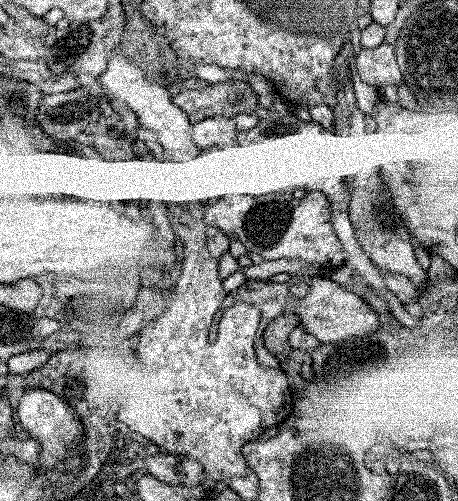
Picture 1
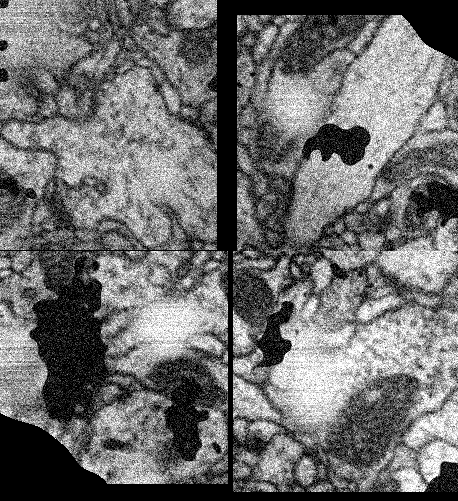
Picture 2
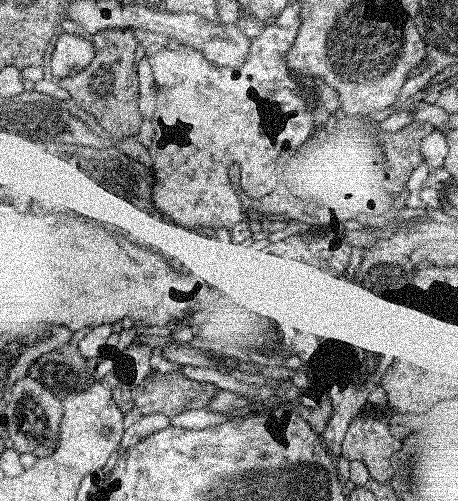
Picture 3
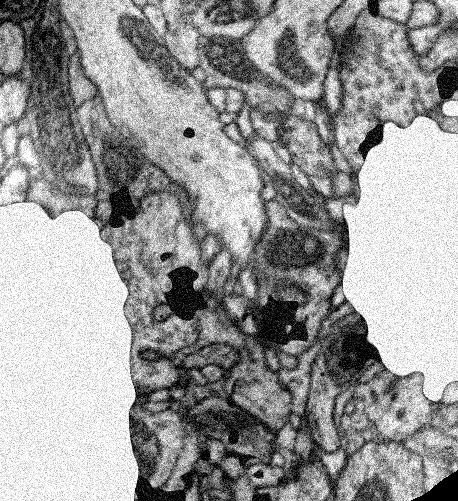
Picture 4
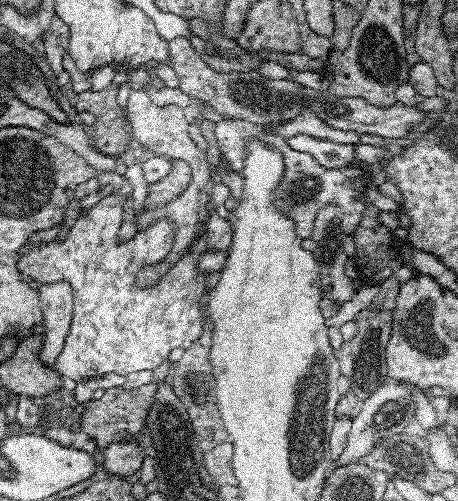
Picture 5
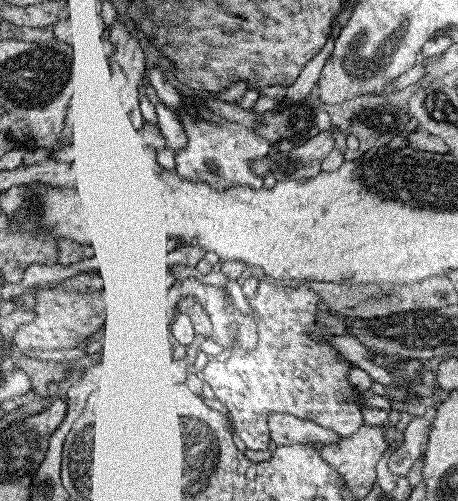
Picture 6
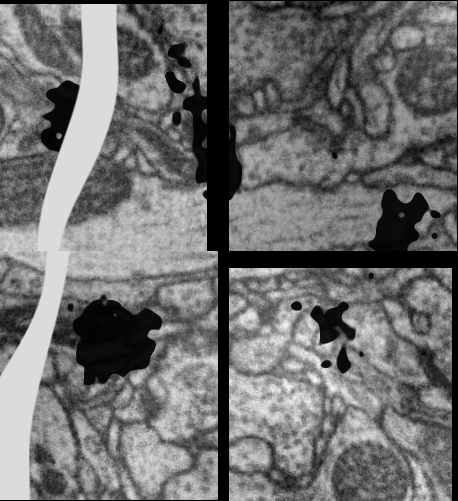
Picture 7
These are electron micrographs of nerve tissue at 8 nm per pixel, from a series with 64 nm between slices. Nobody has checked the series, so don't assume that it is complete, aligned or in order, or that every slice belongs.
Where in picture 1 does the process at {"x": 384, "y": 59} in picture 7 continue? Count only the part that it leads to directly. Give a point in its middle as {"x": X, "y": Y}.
{"x": 375, "y": 34}

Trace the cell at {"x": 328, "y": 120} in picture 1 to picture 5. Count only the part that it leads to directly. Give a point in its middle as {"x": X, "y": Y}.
{"x": 366, "y": 155}

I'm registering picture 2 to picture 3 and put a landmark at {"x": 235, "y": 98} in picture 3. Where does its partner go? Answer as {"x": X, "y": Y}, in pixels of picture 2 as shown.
{"x": 106, "y": 149}

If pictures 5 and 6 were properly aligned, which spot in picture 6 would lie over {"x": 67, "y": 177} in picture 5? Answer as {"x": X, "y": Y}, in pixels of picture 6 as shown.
{"x": 185, "y": 405}

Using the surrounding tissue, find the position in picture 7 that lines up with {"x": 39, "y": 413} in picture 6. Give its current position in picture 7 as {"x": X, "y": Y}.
{"x": 426, "y": 432}

